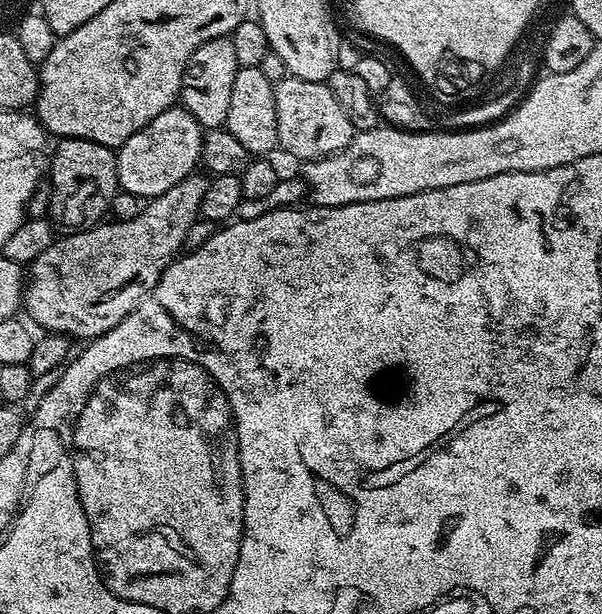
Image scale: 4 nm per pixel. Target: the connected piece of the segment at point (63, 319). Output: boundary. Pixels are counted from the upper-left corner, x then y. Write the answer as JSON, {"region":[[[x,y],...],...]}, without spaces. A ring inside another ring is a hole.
{"region":[[[193,174],[178,186],[170,186],[166,194],[149,199],[140,209],[140,213],[129,220],[113,219],[113,224],[101,222],[94,228],[85,228],[83,232],[73,232],[53,239],[50,250],[42,250],[38,258],[34,258],[26,272],[24,286],[23,311],[32,315],[31,323],[45,333],[58,332],[80,342],[94,340],[106,334],[126,314],[130,314],[154,290],[168,265],[181,255],[185,247],[184,239],[192,228],[192,223],[200,216],[202,194],[206,194],[209,182],[207,175]]]}

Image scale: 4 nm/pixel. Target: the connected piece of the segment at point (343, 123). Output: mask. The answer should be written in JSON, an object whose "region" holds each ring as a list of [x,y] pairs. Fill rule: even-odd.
{"region":[[[285,75],[284,79],[274,84],[274,110],[278,110],[278,145],[290,155],[297,156],[300,162],[320,160],[342,150],[352,141],[354,129],[350,118],[346,118],[346,110],[338,106],[338,98],[334,98],[327,83],[306,82],[297,76]]]}

